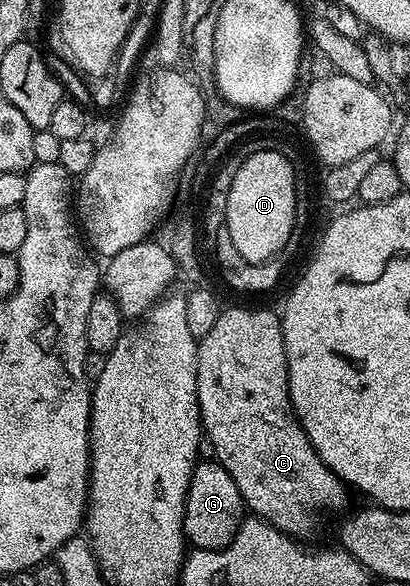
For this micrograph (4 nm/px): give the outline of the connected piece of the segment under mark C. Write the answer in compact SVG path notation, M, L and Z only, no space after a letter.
M245 306L222 309L215 328L197 344L197 403L201 409L204 437L213 445L212 457L235 480L239 496L256 517L298 540L317 526L317 517L328 510L341 510L350 491L341 477L323 464L301 427L289 399L289 369L281 319L269 310L248 310Z

